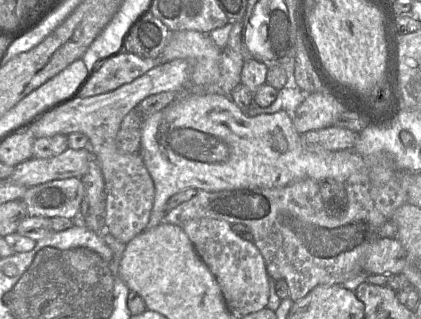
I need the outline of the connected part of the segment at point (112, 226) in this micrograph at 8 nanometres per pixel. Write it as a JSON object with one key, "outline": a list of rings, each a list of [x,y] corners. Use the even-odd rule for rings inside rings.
{"outline":[[[187,59],[161,63],[113,91],[92,97],[78,97],[46,114],[30,128],[35,139],[74,132],[84,133],[89,138],[89,149],[101,168],[105,185],[105,232],[123,244],[146,230],[153,209],[155,186],[139,154],[123,154],[119,151],[116,136],[122,120],[150,95],[190,90],[193,87],[190,83],[192,70],[193,66]]]}

